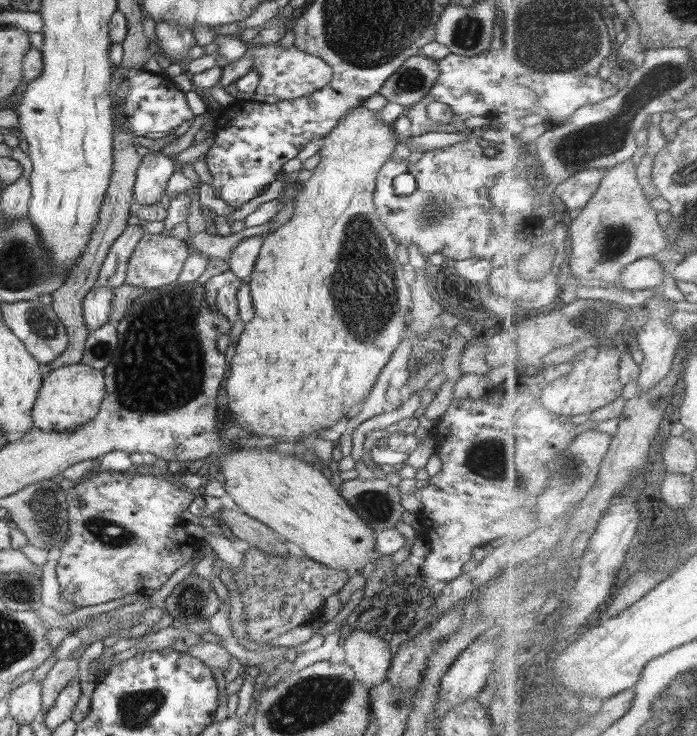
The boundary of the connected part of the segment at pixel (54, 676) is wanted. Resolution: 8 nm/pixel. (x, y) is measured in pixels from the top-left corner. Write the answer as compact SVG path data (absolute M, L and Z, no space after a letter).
M69 657L68 659L57 659L54 666L47 673L46 678L41 682L43 693L42 707L44 713L55 704L56 698L65 686L78 675L78 663L80 657Z

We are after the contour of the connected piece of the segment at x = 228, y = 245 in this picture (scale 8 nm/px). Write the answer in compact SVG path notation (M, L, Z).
M269 222L260 224L260 226L245 227L238 233L230 233L228 236L212 235L207 231L198 232L196 234L189 234L185 238L192 240L192 244L200 252L207 254L209 258L220 258L229 262L231 252L235 249L235 246L239 244L241 240L248 237L257 237L258 235L270 234L274 230Z

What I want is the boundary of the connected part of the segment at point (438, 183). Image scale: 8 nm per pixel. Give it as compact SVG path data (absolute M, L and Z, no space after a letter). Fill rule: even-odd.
M469 134L468 140L454 145L425 151L416 163L410 163L409 159L394 161L390 156L379 170L375 182L373 199L377 218L390 231L398 245L416 244L424 256L440 252L450 262L469 258L486 259L491 262L496 271L505 270L509 264L517 265L517 252L525 245L528 237L518 236L518 234L529 232L529 230L520 230L520 225L516 220L508 222L498 212L489 197L489 189L495 184L497 177L501 173L510 175L514 172L514 154L508 154L508 158L500 158L500 150L490 141L476 134ZM404 173L412 174L417 184L414 194L407 197L396 194L393 189L394 178Z

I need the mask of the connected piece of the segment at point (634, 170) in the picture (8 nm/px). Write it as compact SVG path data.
M629 160L609 169L600 190L573 220L568 231L573 243L573 254L569 261L573 277L617 284L630 264L644 257L664 256L671 240L666 227L660 224L658 214L660 211L654 208L638 180L638 168L634 162Z

